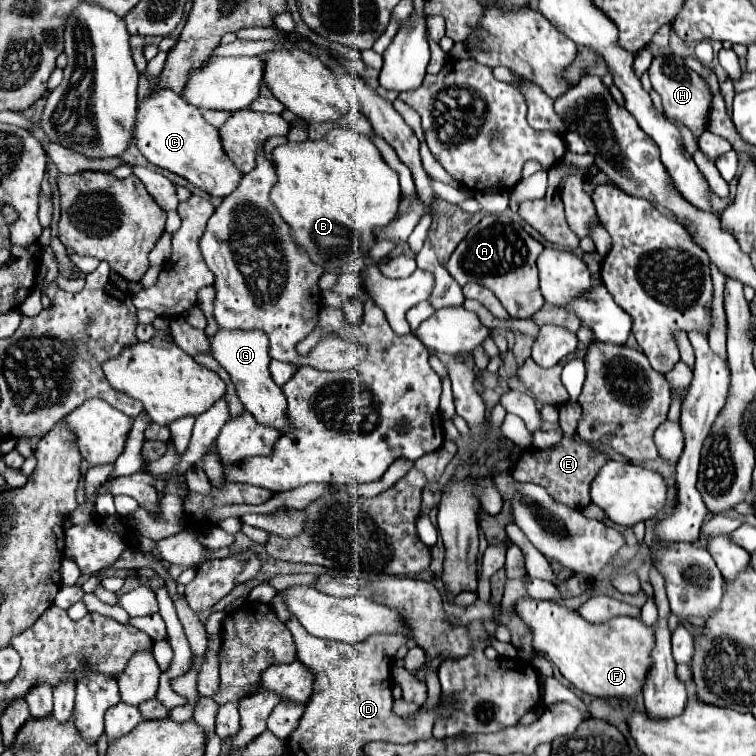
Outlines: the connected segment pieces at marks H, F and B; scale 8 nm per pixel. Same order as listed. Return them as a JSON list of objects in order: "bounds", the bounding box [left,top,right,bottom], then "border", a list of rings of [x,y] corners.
[{"bounds":[648,54,712,138],"border":[[[658,54],[652,60],[648,74],[652,80],[652,88],[662,96],[662,108],[666,118],[684,124],[694,134],[694,138],[700,138],[700,134],[708,128],[708,114],[712,104],[712,92],[706,80],[692,68],[688,68],[680,56],[674,54]]]},{"bounds":[518,600,654,700],"border":[[[520,600],[518,616],[534,632],[534,650],[550,658],[560,674],[578,690],[598,698],[630,700],[642,692],[646,674],[652,668],[654,630],[632,616],[618,616],[604,626],[592,626],[578,612],[548,600]]]},{"bounds":[270,128,400,272],"border":[[[334,128],[320,142],[288,142],[272,154],[278,182],[270,200],[290,226],[292,240],[324,270],[338,272],[346,260],[368,254],[376,242],[374,228],[394,220],[400,204],[398,174],[382,160],[370,138],[350,128]]]}]

